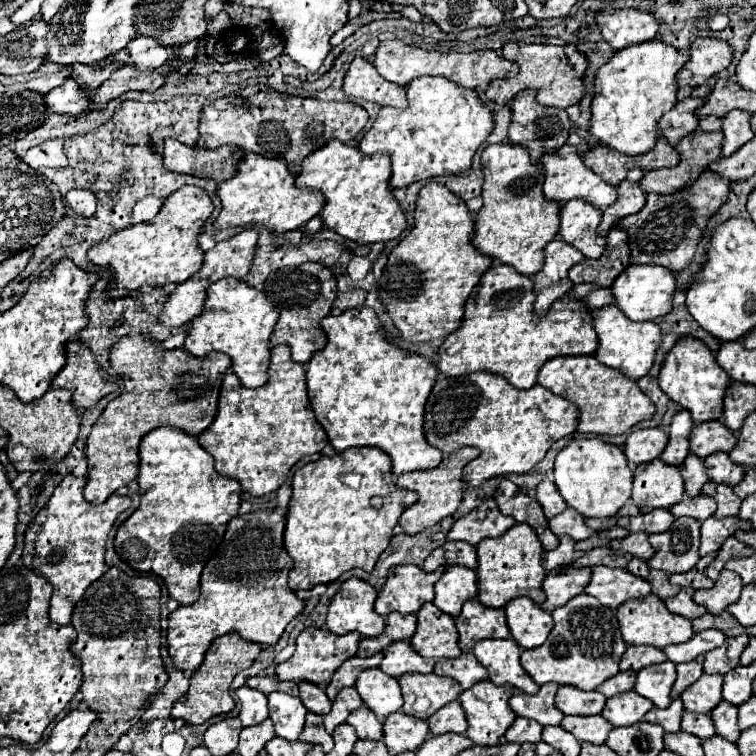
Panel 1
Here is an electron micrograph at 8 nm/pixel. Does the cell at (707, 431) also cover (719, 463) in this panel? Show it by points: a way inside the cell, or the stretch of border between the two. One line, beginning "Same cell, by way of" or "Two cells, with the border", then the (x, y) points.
Two cells, with the border (704, 461), (708, 456), (714, 455), (718, 452), (729, 453)

